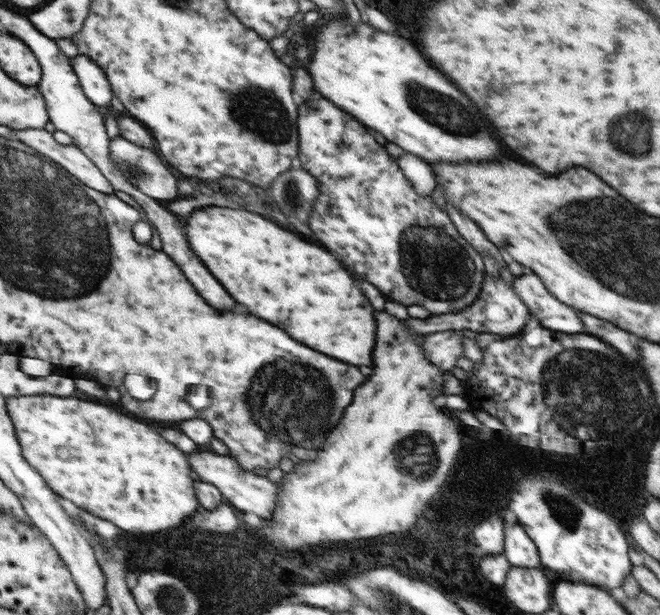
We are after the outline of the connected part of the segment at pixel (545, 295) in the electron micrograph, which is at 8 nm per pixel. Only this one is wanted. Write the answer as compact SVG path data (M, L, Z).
M525 271L514 279L512 287L526 303L530 314L538 318L548 330L568 334L586 333L582 314L576 312L575 307L556 300L538 275Z

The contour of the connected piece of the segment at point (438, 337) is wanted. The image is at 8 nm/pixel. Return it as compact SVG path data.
M444 331L424 335L428 361L445 371L452 371L458 358L464 357L464 335L457 331Z

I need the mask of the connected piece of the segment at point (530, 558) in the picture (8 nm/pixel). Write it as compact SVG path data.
M519 524L505 525L504 555L512 566L518 568L536 568L540 564L540 556L535 541Z

